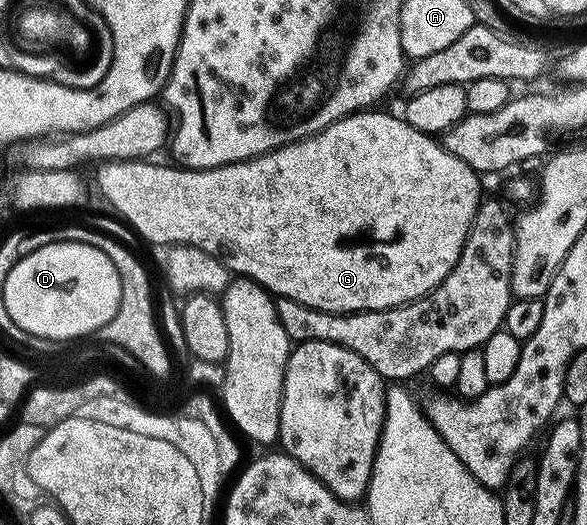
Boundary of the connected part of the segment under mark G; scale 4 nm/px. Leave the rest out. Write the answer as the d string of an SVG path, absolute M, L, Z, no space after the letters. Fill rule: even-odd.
M383 109L359 112L358 122L367 123L371 119L371 142L363 149L355 141L333 141L334 132L330 130L322 131L320 134L303 139L288 147L277 149L268 155L257 157L253 161L255 167L263 167L266 163L279 163L282 159L285 170L291 171L295 167L295 183L300 187L300 191L296 195L287 191L284 195L273 196L267 203L268 209L271 210L271 216L255 215L255 199L261 198L263 191L257 184L251 183L251 169L253 169L251 163L234 163L228 167L218 167L208 171L189 171L178 165L158 167L155 161L105 163L98 168L99 176L96 177L95 183L99 186L104 201L121 218L127 219L128 225L147 243L156 243L159 247L165 246L166 243L173 243L172 245L178 245L180 248L203 250L205 253L211 254L212 257L222 260L224 266L236 276L254 279L266 291L271 292L272 296L283 301L292 299L314 311L324 311L334 315L388 311L391 308L404 307L407 304L417 302L433 289L437 289L437 285L441 285L441 281L445 281L445 277L449 277L449 273L453 273L457 261L461 261L461 253L465 249L467 239L471 236L479 206L483 204L485 198L485 192L483 192L484 180L479 172L473 170L465 161L461 161L461 157L453 157L453 153L449 153L443 148L442 142L413 129L406 119L398 114L395 115L386 115Z

